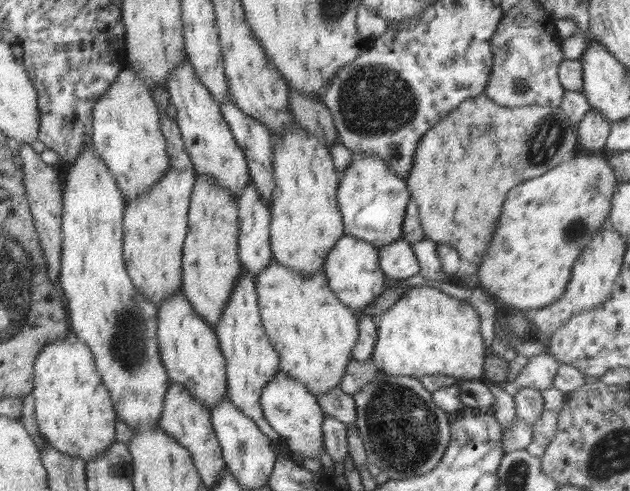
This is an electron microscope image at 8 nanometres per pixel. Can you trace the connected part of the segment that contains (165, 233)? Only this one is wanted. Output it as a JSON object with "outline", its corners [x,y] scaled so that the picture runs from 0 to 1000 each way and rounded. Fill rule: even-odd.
{"outline":[[[249,173],[240,187],[240,198],[246,204],[256,236],[252,255],[263,287],[267,342],[260,358],[244,379],[237,381],[237,389],[224,393],[219,403],[200,415],[194,519],[214,587],[252,627],[265,605],[289,589],[290,499],[300,470],[297,440],[311,348],[295,310],[281,248],[265,232],[268,187],[259,175]]]}

